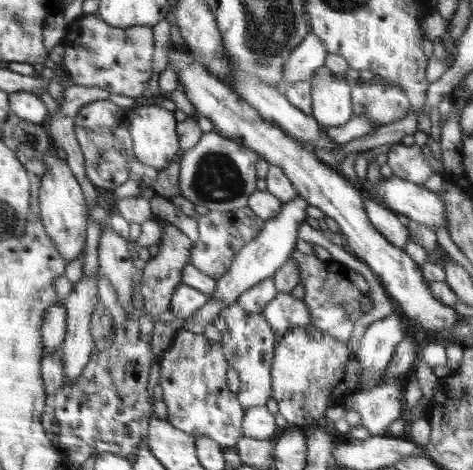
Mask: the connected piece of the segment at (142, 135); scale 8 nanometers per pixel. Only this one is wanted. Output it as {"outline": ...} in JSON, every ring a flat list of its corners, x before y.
{"outline":[[159,105,133,107,129,133,135,160,160,172,180,151,174,112]]}

